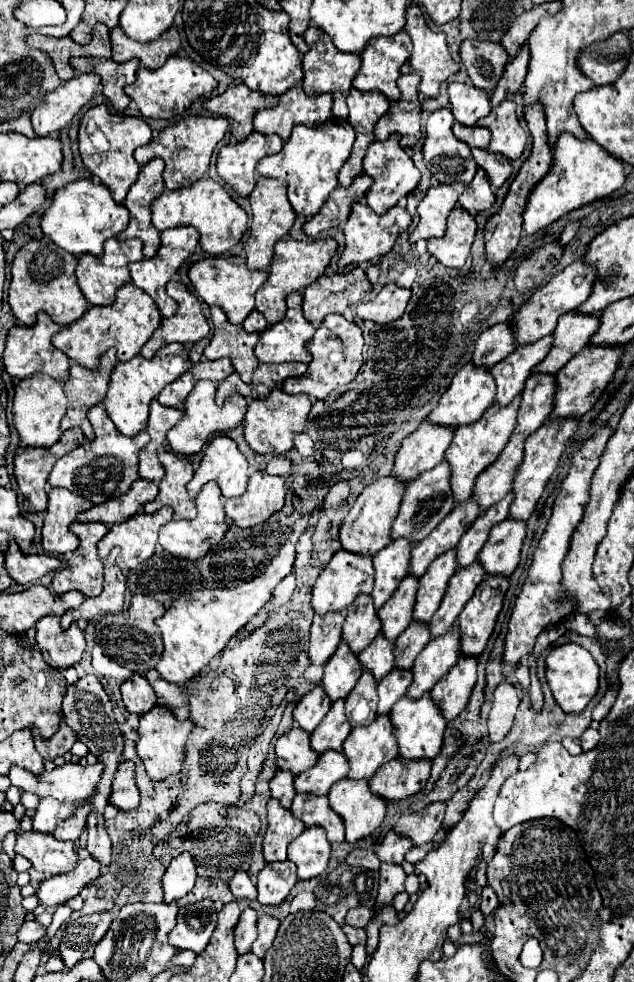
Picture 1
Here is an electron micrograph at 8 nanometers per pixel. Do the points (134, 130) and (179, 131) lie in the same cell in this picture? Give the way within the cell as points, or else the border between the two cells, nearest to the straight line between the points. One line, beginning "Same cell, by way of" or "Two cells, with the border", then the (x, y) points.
Two cells, with the border (141, 167), (134, 158), (134, 152), (136, 148), (151, 142), (154, 134)

